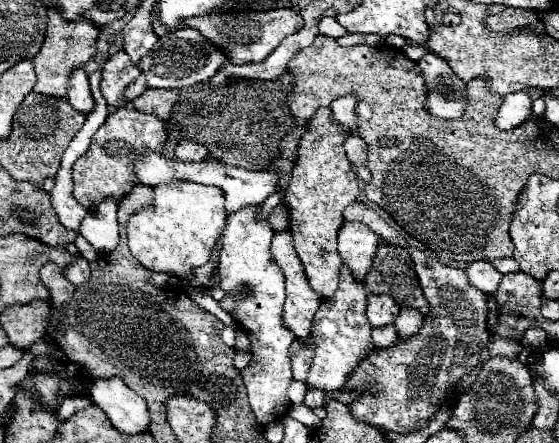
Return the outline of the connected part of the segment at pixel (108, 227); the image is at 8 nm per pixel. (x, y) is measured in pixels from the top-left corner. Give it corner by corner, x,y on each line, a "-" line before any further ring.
104,200
94,212
84,218
80,234
94,246
96,252
108,252
118,246
120,236
117,211
116,200

